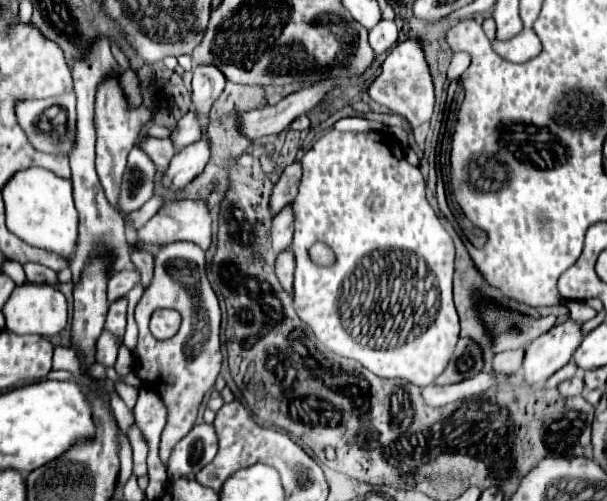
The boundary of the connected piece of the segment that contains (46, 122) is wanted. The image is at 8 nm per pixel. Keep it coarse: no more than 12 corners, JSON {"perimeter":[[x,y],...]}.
{"perimeter":[[76,97],[16,101],[18,125],[42,153],[74,149]]}

